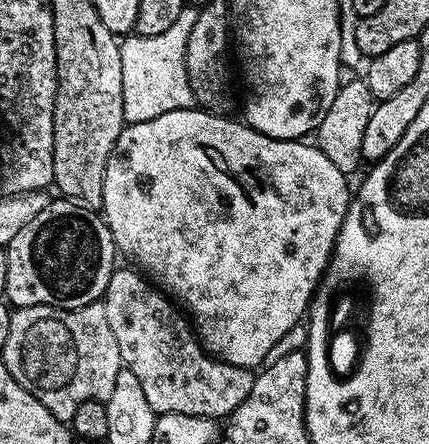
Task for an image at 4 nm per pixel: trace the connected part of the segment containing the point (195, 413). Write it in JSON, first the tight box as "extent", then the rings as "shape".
{"extent":[102,265,257,425],"shape":[[[117,265],[110,273],[102,302],[106,318],[110,320],[110,329],[114,329],[114,341],[120,350],[123,366],[134,369],[138,385],[142,385],[142,397],[146,397],[146,405],[153,416],[177,415],[183,419],[195,419],[201,425],[212,423],[215,419],[227,419],[234,409],[238,409],[238,405],[242,405],[242,401],[246,401],[246,393],[254,389],[257,368],[250,363],[238,363],[211,354],[200,342],[197,332],[188,328],[189,320],[177,310],[173,300],[162,293],[161,288],[147,274],[141,273],[135,266],[127,266]]]}

